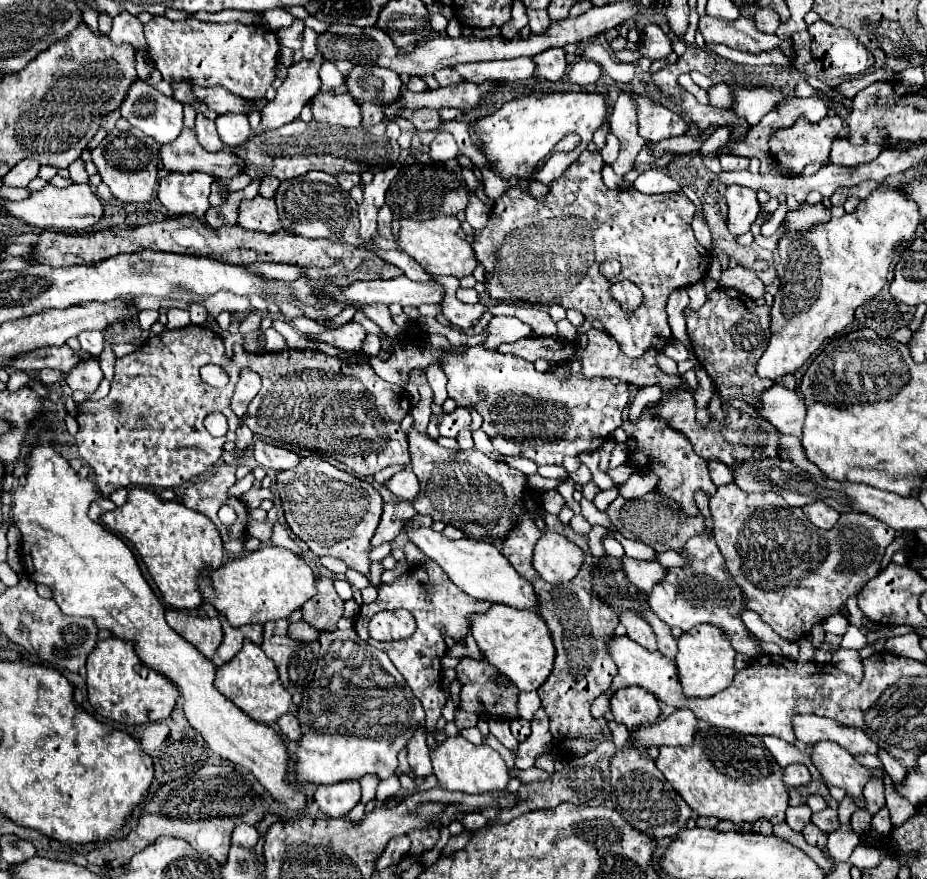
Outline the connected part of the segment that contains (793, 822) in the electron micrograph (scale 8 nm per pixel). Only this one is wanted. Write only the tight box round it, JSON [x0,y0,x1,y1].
[786,806,810,832]

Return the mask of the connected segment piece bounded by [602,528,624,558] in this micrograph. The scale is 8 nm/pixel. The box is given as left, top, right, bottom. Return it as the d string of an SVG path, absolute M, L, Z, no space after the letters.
M606 528L606 532L604 532L604 536L602 536L602 546L604 546L604 550L610 554L610 556L622 556L624 554L624 550L622 550L622 544L612 536L612 530L610 528Z

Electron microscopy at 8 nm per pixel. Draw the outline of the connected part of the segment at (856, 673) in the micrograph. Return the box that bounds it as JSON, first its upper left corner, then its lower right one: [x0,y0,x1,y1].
[832,648,862,680]

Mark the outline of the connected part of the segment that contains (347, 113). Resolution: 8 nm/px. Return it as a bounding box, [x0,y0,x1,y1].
[312,92,362,128]

